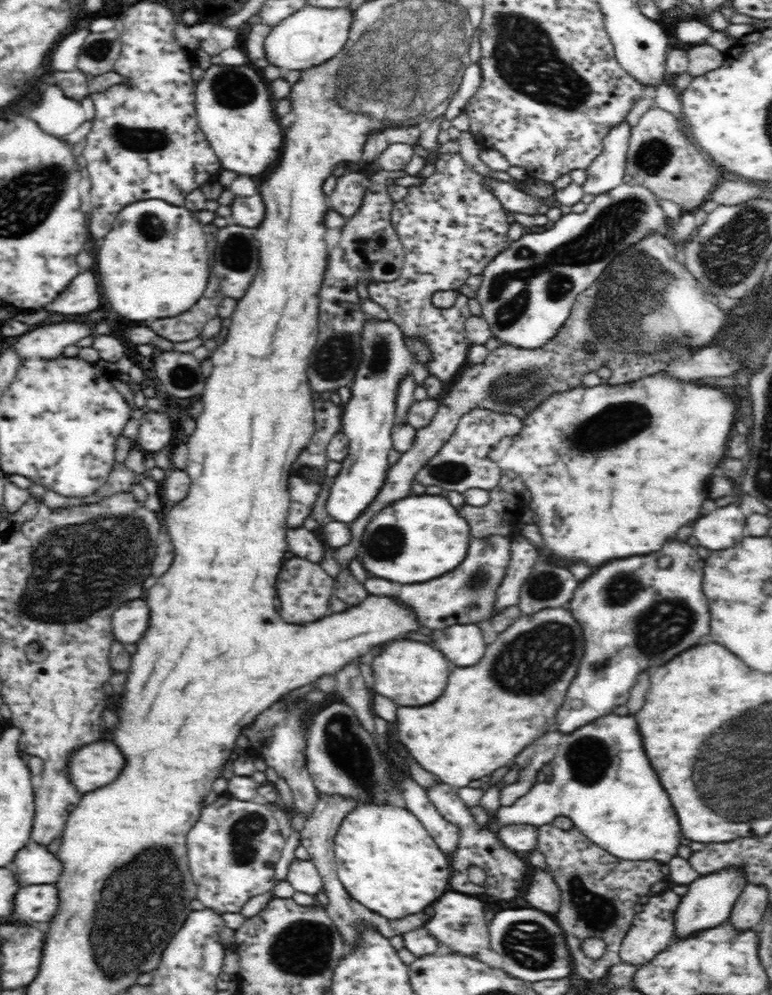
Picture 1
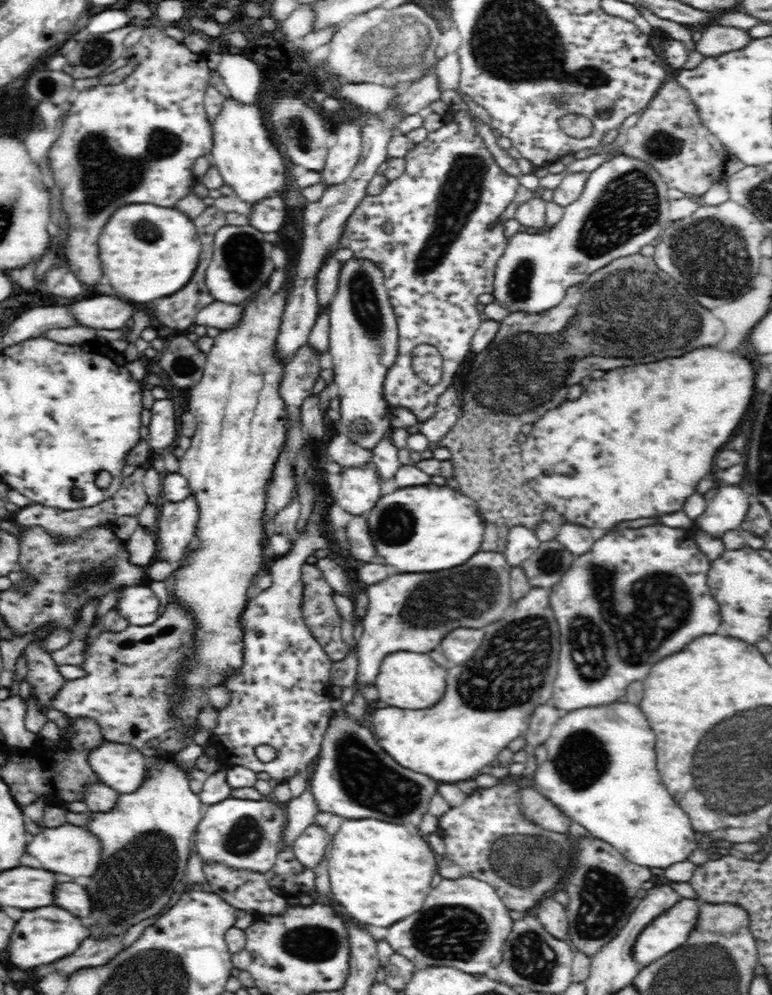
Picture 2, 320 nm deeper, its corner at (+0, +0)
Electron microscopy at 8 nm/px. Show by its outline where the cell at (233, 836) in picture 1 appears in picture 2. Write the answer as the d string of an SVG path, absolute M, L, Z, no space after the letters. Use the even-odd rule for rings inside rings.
M228 798L207 807L195 832L195 849L204 864L224 864L230 868L240 868L243 872L265 875L277 862L286 823L285 806L273 798Z

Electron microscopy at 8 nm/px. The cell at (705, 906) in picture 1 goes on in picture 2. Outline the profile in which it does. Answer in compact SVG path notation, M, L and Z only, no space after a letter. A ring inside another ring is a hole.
M681 898L642 928L638 939L634 940L634 961L646 966L684 945L697 924L698 906L699 900Z

